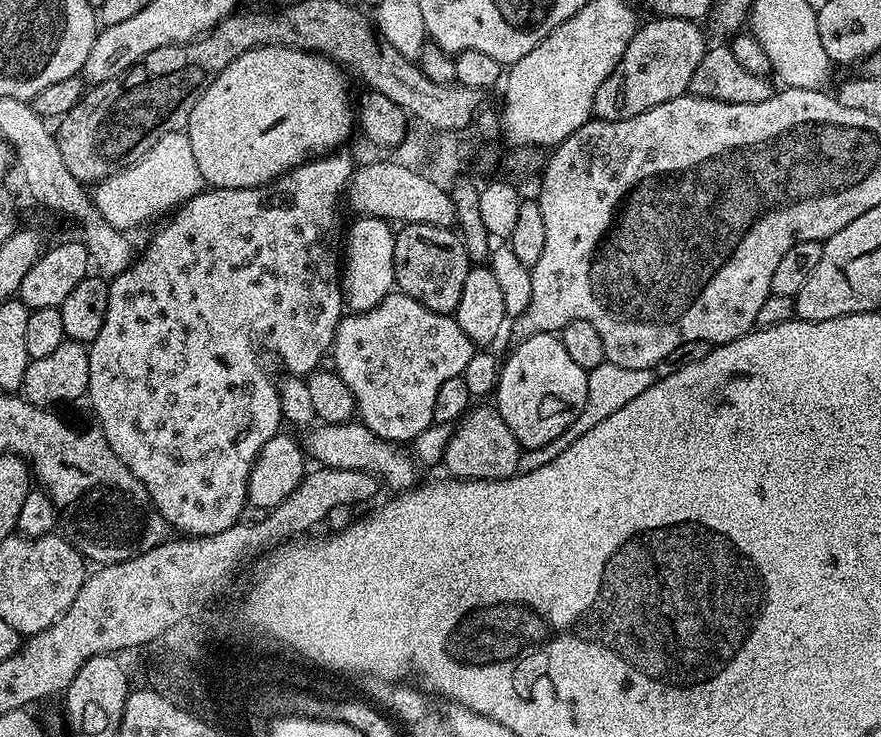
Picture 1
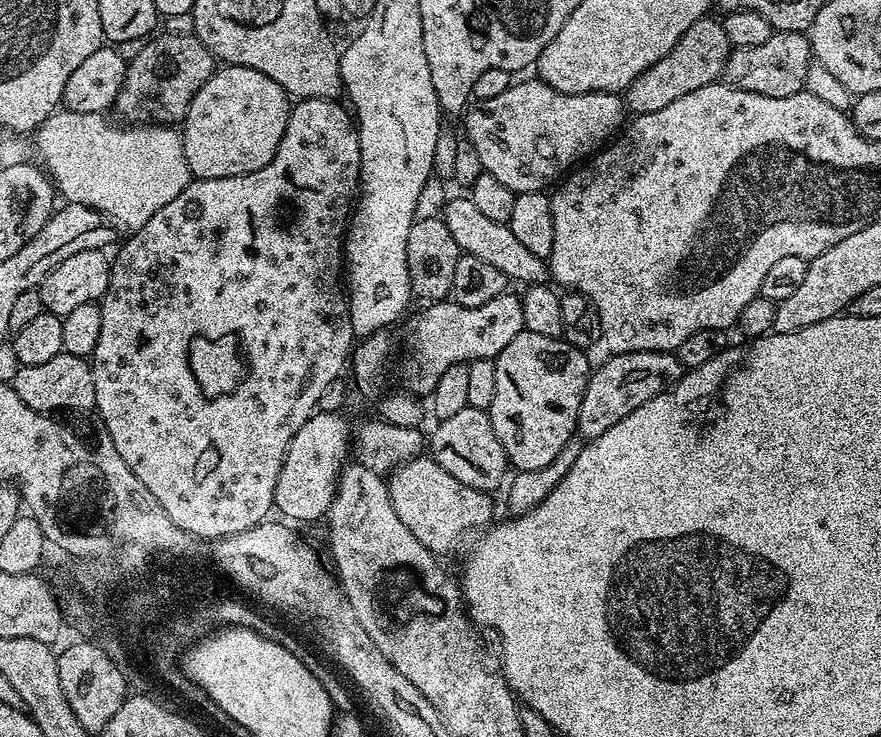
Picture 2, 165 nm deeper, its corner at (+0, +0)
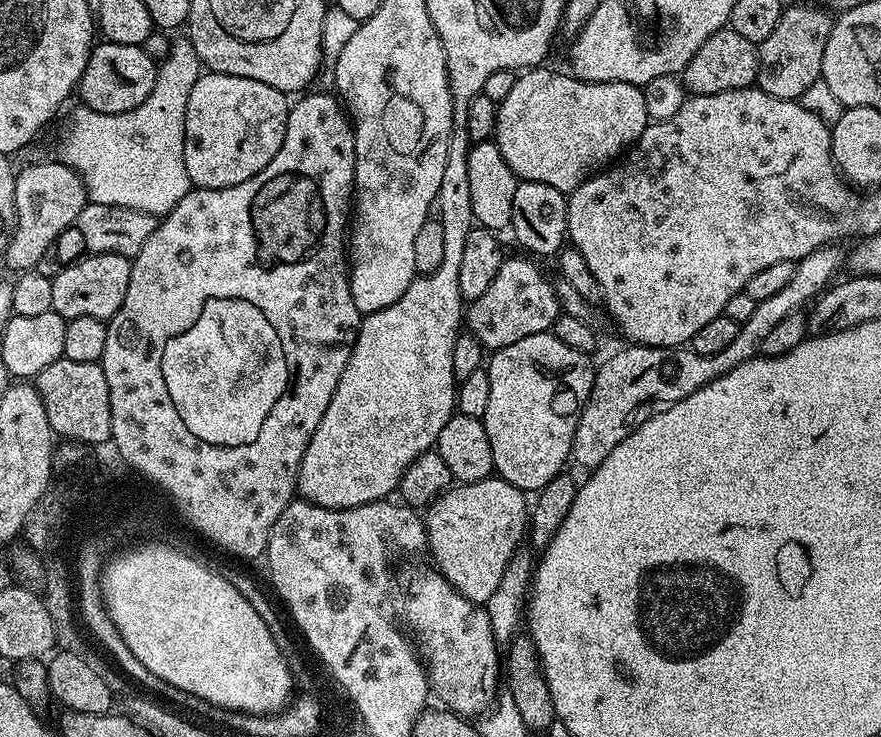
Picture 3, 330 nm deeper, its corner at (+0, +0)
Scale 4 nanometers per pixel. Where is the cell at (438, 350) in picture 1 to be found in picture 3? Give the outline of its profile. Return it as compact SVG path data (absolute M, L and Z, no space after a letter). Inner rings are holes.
M520 256L505 259L490 290L467 305L467 331L473 332L484 343L485 349L505 348L514 342L522 342L522 338L530 334L547 332L561 315L555 283L551 279L548 281L547 274L536 265L539 263L535 259Z

